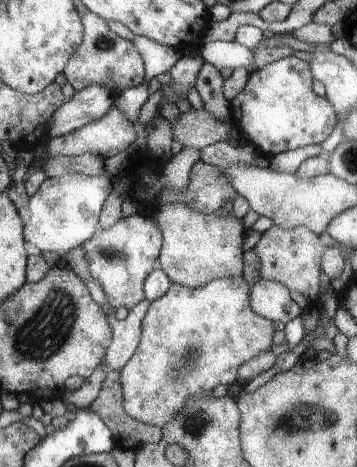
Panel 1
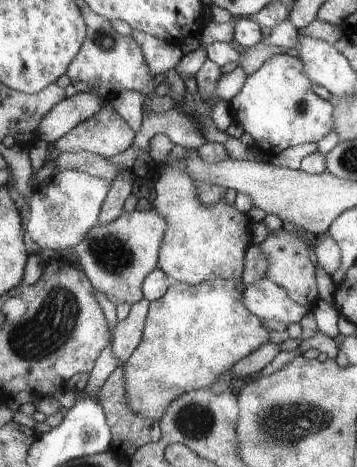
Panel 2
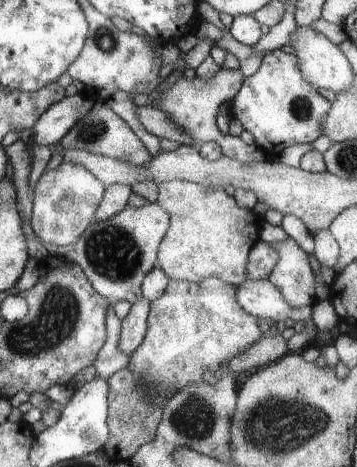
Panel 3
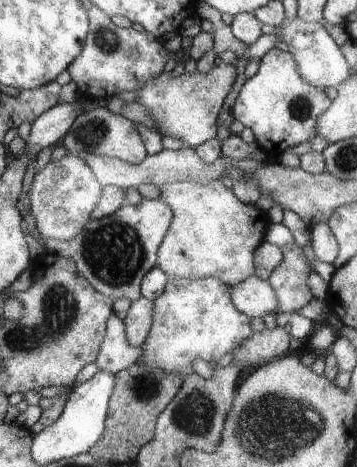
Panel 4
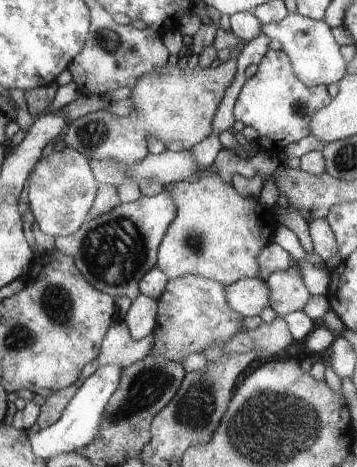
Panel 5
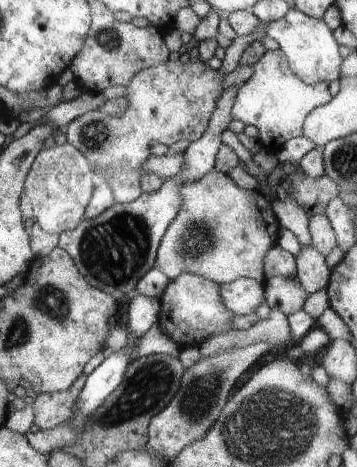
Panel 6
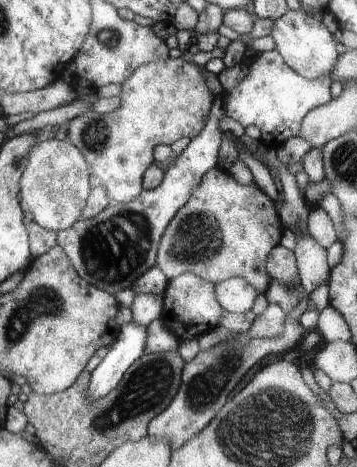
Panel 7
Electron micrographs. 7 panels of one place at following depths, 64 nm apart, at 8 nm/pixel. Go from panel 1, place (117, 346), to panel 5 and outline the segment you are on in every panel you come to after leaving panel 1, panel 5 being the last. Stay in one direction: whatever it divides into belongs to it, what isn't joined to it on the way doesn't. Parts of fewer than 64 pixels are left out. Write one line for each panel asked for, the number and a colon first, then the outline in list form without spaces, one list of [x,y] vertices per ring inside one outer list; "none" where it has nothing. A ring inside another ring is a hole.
2: [[[141,300],[131,306],[129,314],[117,322],[117,328],[113,332],[113,354],[121,360],[127,362],[127,358],[137,350],[143,338],[143,328],[149,312],[149,300]]]
3: [[[141,296],[127,312],[127,316],[121,320],[121,336],[119,336],[119,348],[127,354],[133,354],[139,344],[143,344],[145,332],[147,332],[147,316],[149,316],[151,302]]]
4: [[[139,298],[135,302],[131,302],[123,324],[125,324],[125,332],[127,332],[127,340],[131,346],[141,346],[151,330],[151,322],[153,322],[153,302],[147,298]]]
5: [[[137,296],[135,300],[131,300],[131,306],[123,318],[131,338],[135,342],[139,342],[141,338],[149,336],[155,326],[157,326],[157,300],[149,298],[149,296]]]

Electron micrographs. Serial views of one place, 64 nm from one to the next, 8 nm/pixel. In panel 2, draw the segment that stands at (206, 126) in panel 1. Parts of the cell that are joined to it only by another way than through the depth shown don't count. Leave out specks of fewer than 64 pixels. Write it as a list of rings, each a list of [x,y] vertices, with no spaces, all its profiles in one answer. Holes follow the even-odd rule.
[[[141,110],[141,128],[135,132],[131,148],[127,148],[121,154],[115,154],[109,158],[109,162],[123,170],[133,170],[135,158],[141,152],[149,152],[149,142],[155,136],[167,136],[175,146],[197,150],[207,140],[203,138],[199,126],[193,122],[193,118],[181,110],[169,110],[169,112],[153,112],[153,110]]]

